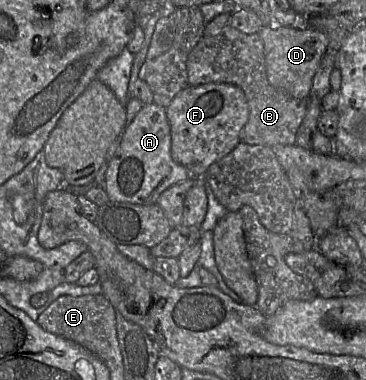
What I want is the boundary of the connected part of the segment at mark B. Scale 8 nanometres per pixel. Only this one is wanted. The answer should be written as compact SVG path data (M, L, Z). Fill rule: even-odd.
M228 24L214 35L203 36L189 53L186 66L188 83L191 86L230 83L243 90L249 106L249 119L240 132L241 142L268 146L296 144L296 133L304 118L307 100L293 98L269 83L265 67L264 44L258 32L246 34Z

